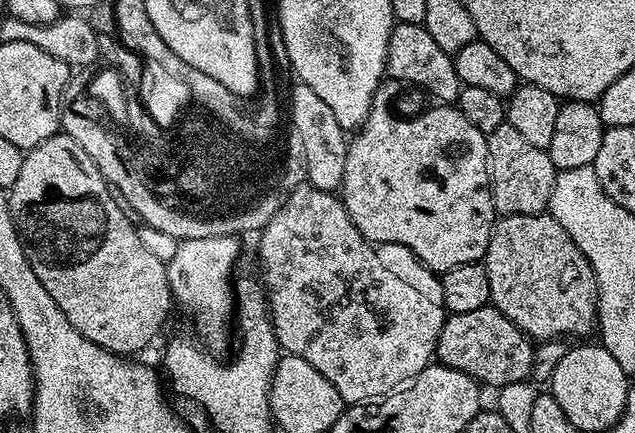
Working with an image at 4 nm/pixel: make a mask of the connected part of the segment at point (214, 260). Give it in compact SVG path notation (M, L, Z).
M235 236L185 240L180 243L173 258L166 262L167 281L174 307L191 316L195 323L194 335L215 354L225 351L227 339L230 341L233 336L235 293L231 271L239 260L238 242Z

